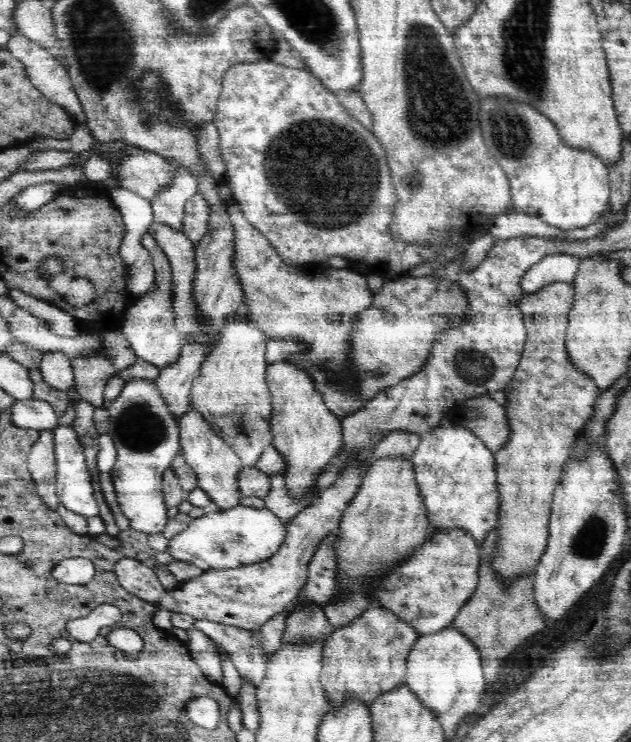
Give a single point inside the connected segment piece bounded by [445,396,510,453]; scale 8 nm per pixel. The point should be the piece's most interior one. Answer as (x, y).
(484, 416)

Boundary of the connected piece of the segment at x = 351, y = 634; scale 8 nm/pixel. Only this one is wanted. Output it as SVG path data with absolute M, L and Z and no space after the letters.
M383 607L370 608L350 624L335 627L322 649L321 684L331 707L341 707L348 700L371 702L406 680L406 660L418 640L414 627Z

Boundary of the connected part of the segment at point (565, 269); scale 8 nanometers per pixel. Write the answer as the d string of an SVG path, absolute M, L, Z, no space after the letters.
M567 254L544 256L521 278L521 289L524 294L529 295L552 282L572 283L582 260L584 258Z

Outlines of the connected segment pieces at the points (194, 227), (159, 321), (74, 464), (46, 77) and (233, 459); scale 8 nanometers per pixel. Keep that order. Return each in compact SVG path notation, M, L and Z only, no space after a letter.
M197 193L186 202L184 211L181 230L183 234L192 241L192 244L197 245L207 231L207 224L210 216L208 202L202 194Z
M146 233L142 236L142 245L149 252L155 275L151 289L139 296L139 299L124 311L122 320L117 327L124 333L130 349L136 356L158 368L172 364L179 356L184 346L183 336L176 329L176 315L172 307L172 268L165 252L156 240Z
M58 425L54 430L55 459L56 459L56 492L59 504L66 506L82 516L98 516L100 509L94 496L93 484L86 466L84 451L78 441L78 433L73 425Z
M18 34L13 36L6 44L5 49L9 51L12 57L24 63L25 70L30 78L30 83L42 92L42 95L48 98L52 103L63 107L69 115L78 123L84 125L87 123L86 113L81 106L77 93L74 91L73 83L70 81L67 69L58 63L58 58L50 54L45 48L42 48L36 41Z
M190 405L183 415L179 416L179 445L181 455L188 466L196 473L198 487L208 493L208 497L220 509L226 510L240 505L240 495L237 485L238 473L245 467L242 459L234 452L230 445L220 438L206 419Z

